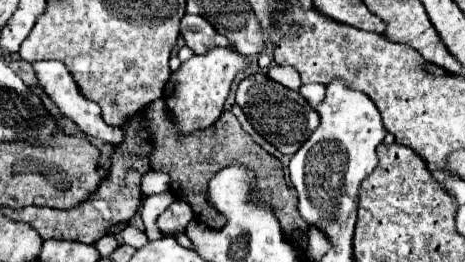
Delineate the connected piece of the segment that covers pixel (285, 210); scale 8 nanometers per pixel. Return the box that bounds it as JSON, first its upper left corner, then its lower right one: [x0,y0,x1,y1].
[145,100,307,242]

